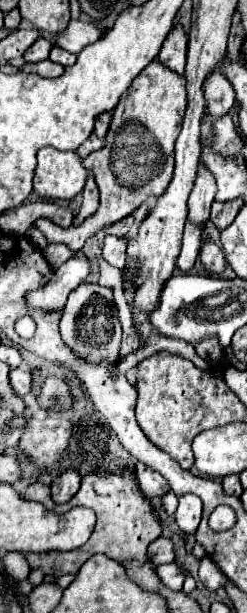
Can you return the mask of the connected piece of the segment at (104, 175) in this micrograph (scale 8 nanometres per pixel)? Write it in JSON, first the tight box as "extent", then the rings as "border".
{"extent":[34,61,187,251],"border":[[[152,61],[138,77],[134,77],[132,85],[126,89],[126,93],[120,97],[118,107],[114,109],[110,133],[106,135],[106,147],[90,153],[84,161],[86,169],[90,169],[94,173],[98,189],[100,189],[98,211],[92,217],[88,217],[84,223],[74,225],[70,229],[62,229],[60,225],[52,223],[50,219],[38,219],[34,225],[46,235],[48,243],[66,243],[70,249],[78,251],[78,249],[82,249],[84,241],[88,237],[92,237],[96,231],[128,217],[148,197],[160,197],[166,191],[166,187],[172,181],[172,173],[174,173],[174,141],[182,127],[182,119],[184,119],[187,105],[186,95],[186,85],[182,85],[182,77],[178,77],[176,73],[170,73],[170,69],[166,69],[164,65],[158,65],[158,61]]]}

